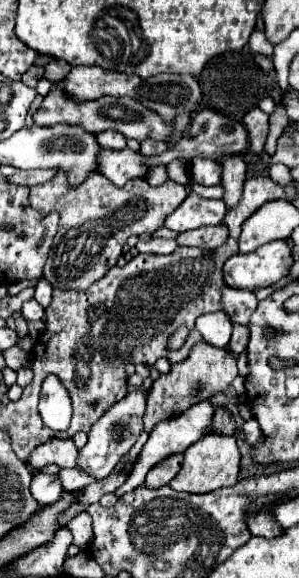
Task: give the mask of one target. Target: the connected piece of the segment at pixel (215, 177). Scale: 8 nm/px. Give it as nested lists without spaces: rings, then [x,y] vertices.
[[[205,157],[191,159],[191,181],[199,185],[219,185],[221,181],[221,163]]]

